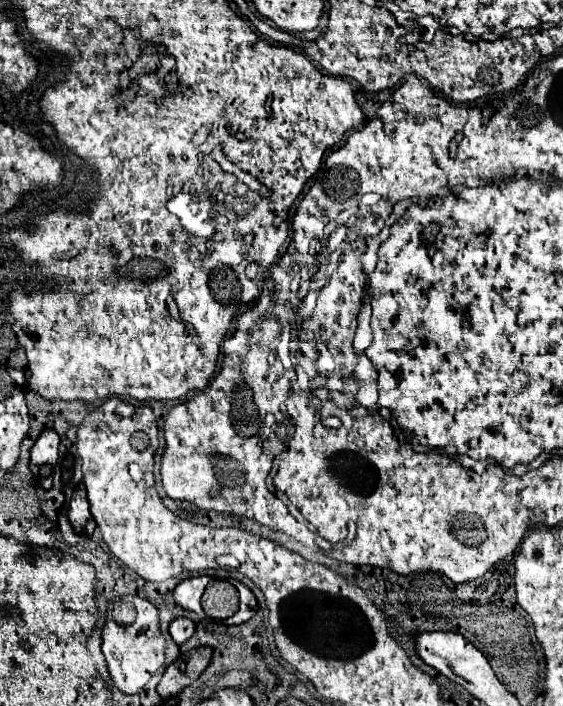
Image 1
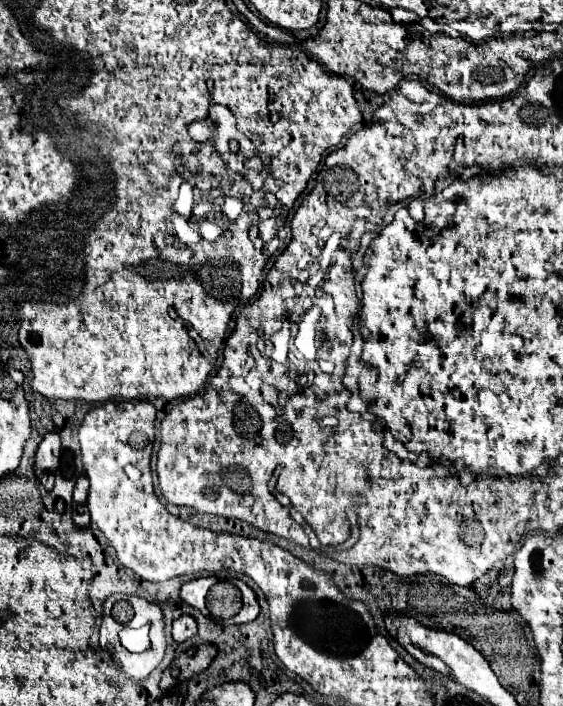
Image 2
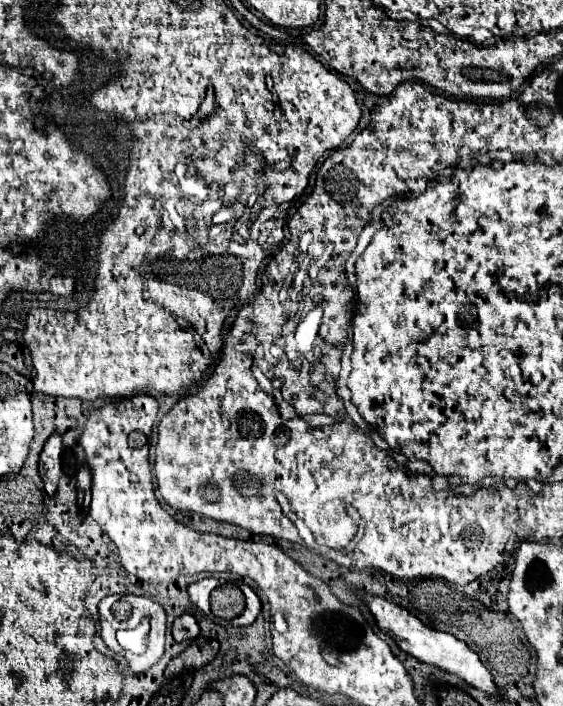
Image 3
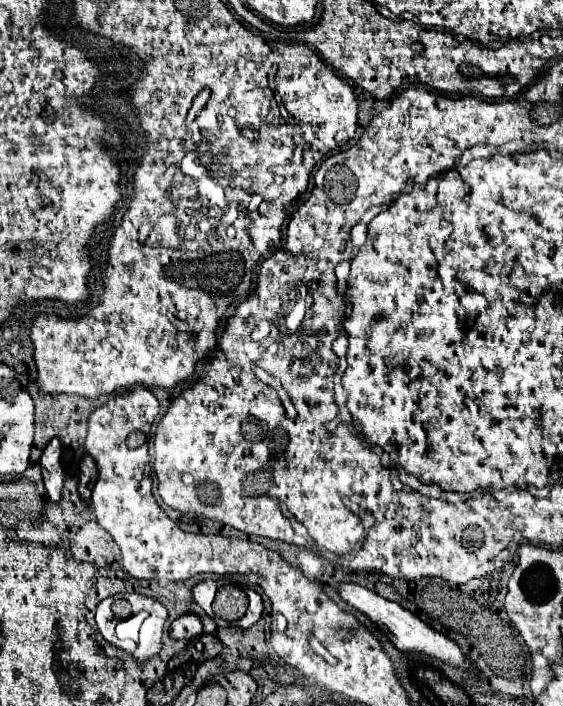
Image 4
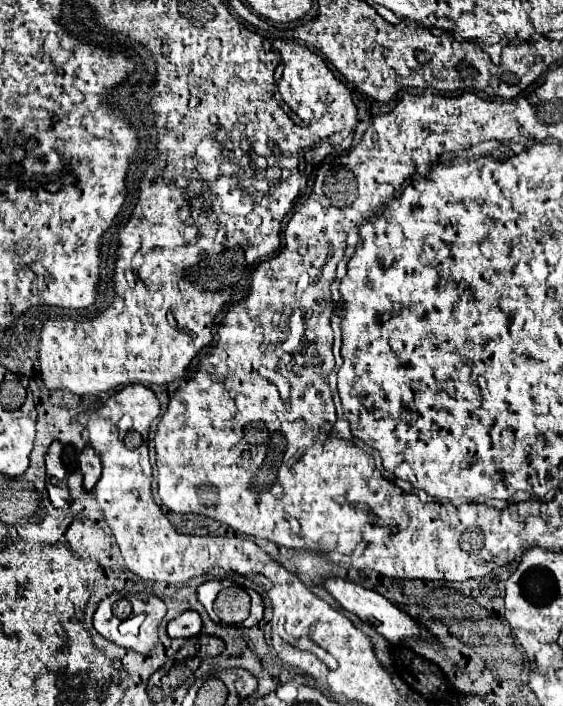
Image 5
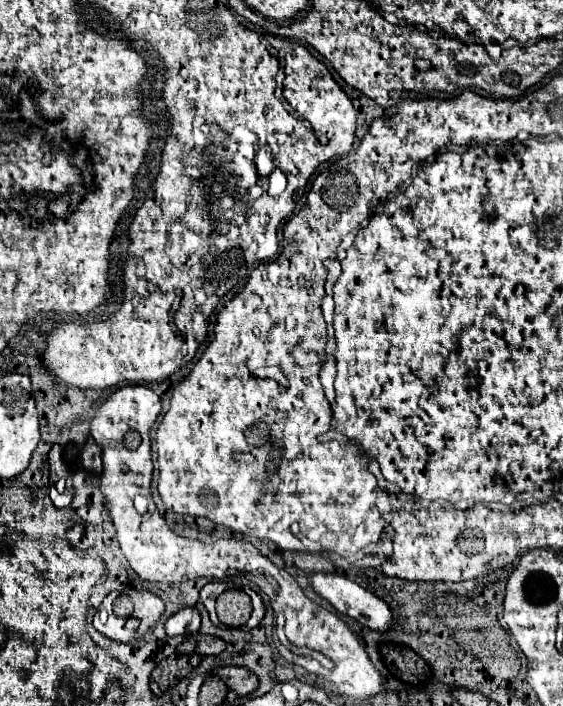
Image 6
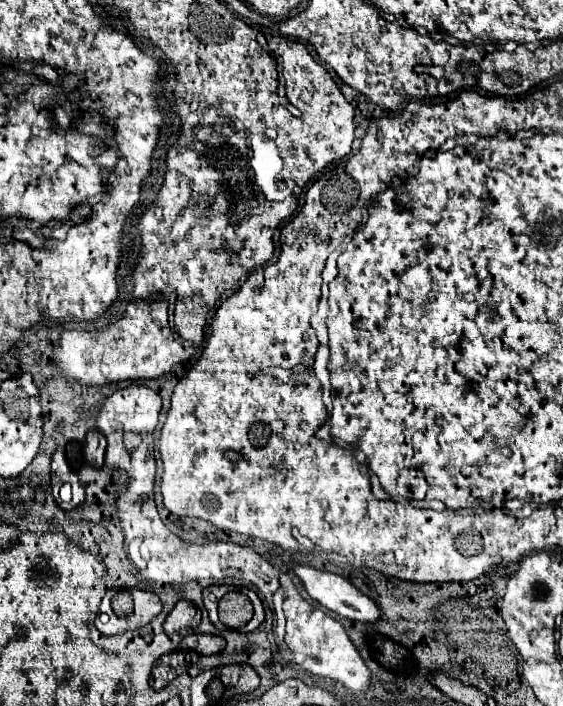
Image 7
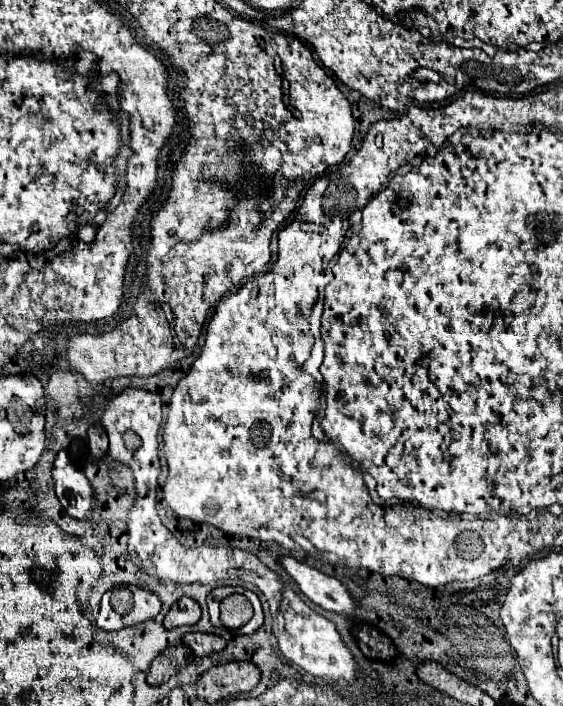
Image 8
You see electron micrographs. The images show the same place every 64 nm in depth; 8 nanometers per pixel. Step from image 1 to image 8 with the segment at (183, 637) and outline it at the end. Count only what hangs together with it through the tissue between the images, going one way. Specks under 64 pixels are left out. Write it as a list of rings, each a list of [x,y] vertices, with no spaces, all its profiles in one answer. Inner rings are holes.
[[[188,596],[180,598],[178,602],[172,604],[170,612],[164,618],[164,626],[166,630],[172,630],[176,626],[184,626],[184,624],[196,624],[200,620],[200,604]]]

